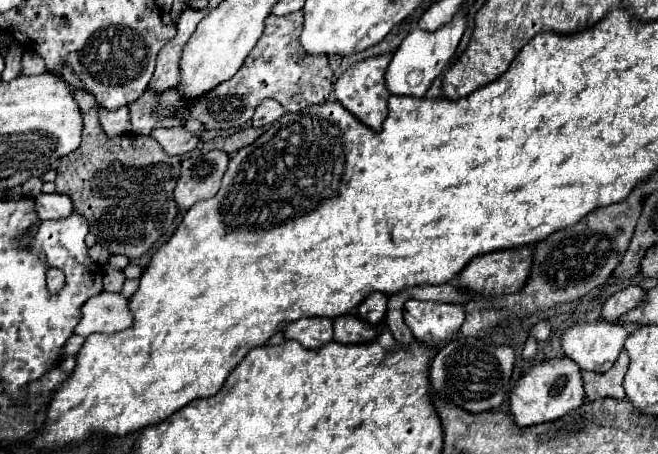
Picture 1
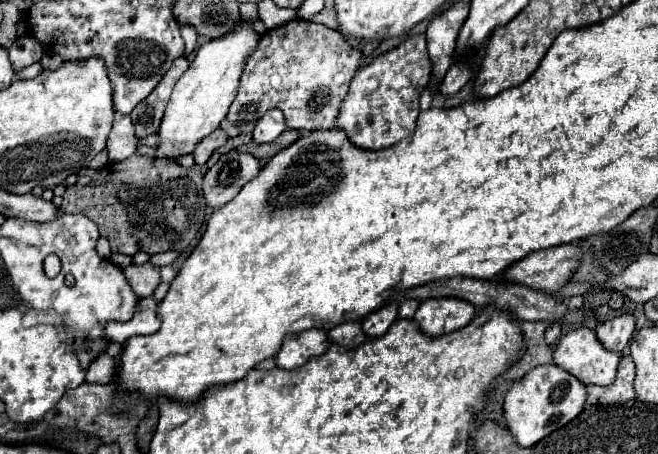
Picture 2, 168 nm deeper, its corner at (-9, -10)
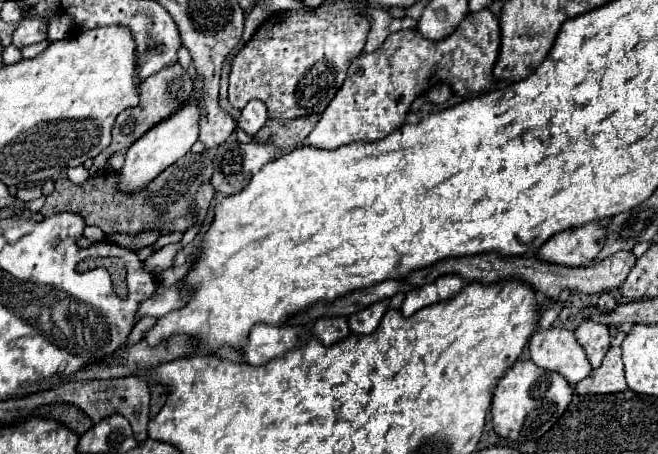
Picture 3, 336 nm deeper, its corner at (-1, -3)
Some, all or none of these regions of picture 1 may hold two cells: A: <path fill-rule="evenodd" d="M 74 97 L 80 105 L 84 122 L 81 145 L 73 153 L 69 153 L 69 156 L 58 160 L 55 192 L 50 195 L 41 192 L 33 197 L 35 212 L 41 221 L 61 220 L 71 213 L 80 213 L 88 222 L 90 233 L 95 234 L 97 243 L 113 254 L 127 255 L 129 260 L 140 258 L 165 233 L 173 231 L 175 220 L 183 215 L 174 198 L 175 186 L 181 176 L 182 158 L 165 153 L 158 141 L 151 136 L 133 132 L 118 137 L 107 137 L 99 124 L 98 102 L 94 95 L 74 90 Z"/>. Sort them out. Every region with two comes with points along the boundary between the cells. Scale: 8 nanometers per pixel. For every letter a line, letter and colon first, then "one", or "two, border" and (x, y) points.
A: two, border (55, 192), (66, 195), (74, 211)

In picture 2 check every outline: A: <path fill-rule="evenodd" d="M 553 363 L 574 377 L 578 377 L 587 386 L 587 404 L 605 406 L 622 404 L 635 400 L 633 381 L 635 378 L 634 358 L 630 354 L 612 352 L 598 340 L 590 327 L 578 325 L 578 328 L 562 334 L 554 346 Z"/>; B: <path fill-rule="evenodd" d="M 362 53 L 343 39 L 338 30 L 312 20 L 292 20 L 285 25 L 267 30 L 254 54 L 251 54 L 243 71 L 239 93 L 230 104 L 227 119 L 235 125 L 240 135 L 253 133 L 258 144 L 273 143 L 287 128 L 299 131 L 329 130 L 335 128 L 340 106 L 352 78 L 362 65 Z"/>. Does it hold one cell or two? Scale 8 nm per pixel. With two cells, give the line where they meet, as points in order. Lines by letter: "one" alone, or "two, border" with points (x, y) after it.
A: two, border (623, 355), (617, 364), (615, 378), (609, 384), (586, 385)
B: two, border (287, 127), (282, 113), (277, 108), (270, 108), (254, 124), (253, 132)

